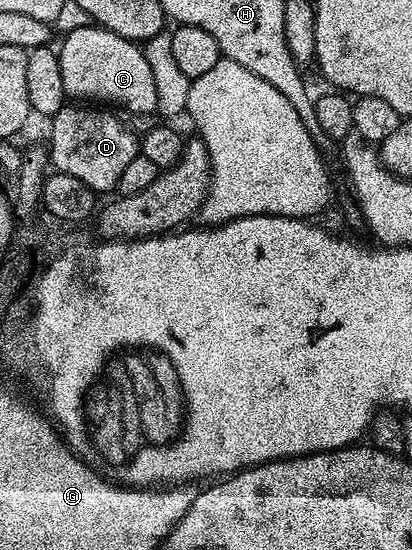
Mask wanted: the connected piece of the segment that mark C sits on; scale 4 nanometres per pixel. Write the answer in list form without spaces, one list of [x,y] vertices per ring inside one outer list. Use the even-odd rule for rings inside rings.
[[[95,24],[65,33],[62,40],[58,61],[67,97],[116,104],[133,115],[149,115],[157,109],[154,76],[143,49],[135,41]]]

